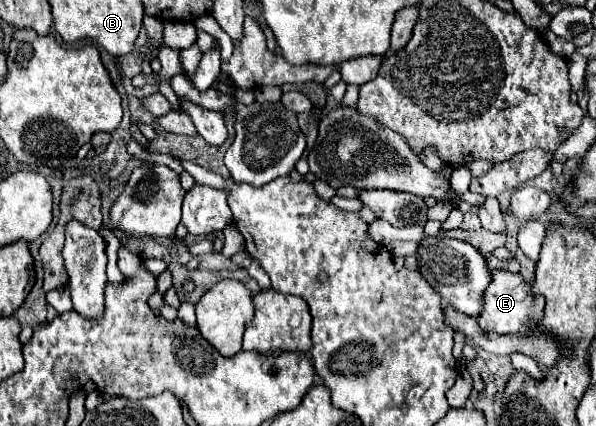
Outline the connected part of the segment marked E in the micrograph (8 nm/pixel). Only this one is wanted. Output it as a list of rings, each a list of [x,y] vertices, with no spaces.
[[[501,269],[491,271],[491,283],[487,285],[483,293],[483,311],[477,317],[477,323],[483,331],[513,333],[513,335],[531,333],[537,329],[535,323],[541,313],[543,313],[543,299],[531,293],[531,287],[523,281],[521,275],[511,273],[511,271],[501,271]]]

